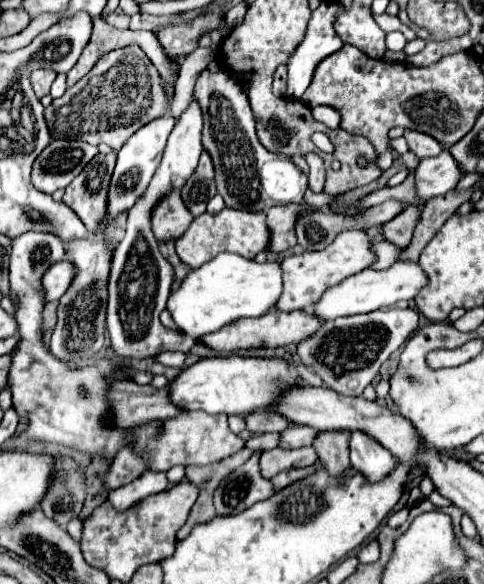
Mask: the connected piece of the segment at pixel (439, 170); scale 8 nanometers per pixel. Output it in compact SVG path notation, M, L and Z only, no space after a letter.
M443 149L437 157L421 159L415 171L415 185L417 195L425 201L443 195L457 187L461 181L463 171L459 163L455 163L455 157L451 157L449 149Z

